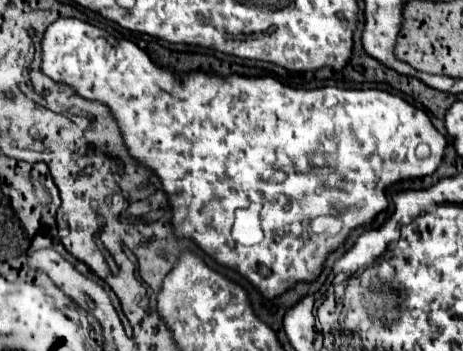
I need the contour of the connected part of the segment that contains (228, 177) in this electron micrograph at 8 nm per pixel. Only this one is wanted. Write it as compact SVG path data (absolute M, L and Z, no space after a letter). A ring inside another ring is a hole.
M60 18L56 20L54 24L50 24L42 36L42 64L40 64L40 70L42 74L46 74L48 78L52 78L54 82L60 82L60 84L66 84L70 88L76 90L78 96L86 98L86 100L94 100L94 102L100 102L104 106L108 106L108 110L112 112L114 120L118 122L120 126L120 132L122 132L122 138L124 138L124 146L128 148L130 156L134 160L140 162L140 166L152 170L158 178L160 178L160 184L162 184L162 190L166 192L168 196L168 204L172 208L172 228L174 228L174 234L176 238L186 238L186 240L192 240L196 242L198 248L202 248L210 258L214 258L220 266L226 266L226 268L232 268L236 270L238 274L242 274L264 298L272 300L280 294L284 294L286 290L294 288L298 282L312 282L316 280L320 274L322 274L322 268L324 268L324 262L328 258L330 252L338 250L348 234L358 228L358 226L368 226L374 222L374 218L384 212L388 208L388 198L386 198L386 188L390 184L396 184L400 180L412 180L412 178L424 178L424 176L430 176L436 172L436 168L440 166L442 158L444 158L444 150L446 150L446 136L440 134L434 124L430 122L430 118L426 116L424 110L408 104L406 100L402 100L400 96L394 96L394 94L388 94L384 90L378 89L342 89L342 88L314 88L314 90L302 90L302 88L290 88L290 86L284 86L282 82L278 82L276 78L272 76L260 76L260 78L246 78L246 76L238 76L238 74L232 74L230 78L220 78L218 74L208 74L208 72L190 72L188 76L180 78L176 76L170 68L160 68L152 62L152 58L142 50L138 48L134 42L130 40L118 40L114 36L110 36L108 32L84 22L84 20L76 20L76 18ZM420 144L426 144L430 148L430 154L426 158L420 158L416 154L416 148ZM276 146L280 146L288 158L292 158L292 166L282 166L278 168L276 166ZM276 170L282 170L286 174L286 178L282 182L274 182L270 180L274 176ZM252 202L260 202L262 204L262 218L272 218L272 228L266 232L266 238L262 244L258 246L242 246L238 244L230 230L232 230L232 216L236 212L236 208L248 208ZM278 204L288 204L288 208L284 208L284 216L280 216L280 206ZM320 214L332 214L332 216L338 216L344 220L344 228L340 230L340 234L336 238L326 238L326 236L312 236L310 238L304 238L304 240L282 240L280 234L290 230L290 228L308 228L308 222ZM296 216L302 216L300 222L296 222ZM274 260L276 266L270 268L268 262Z

